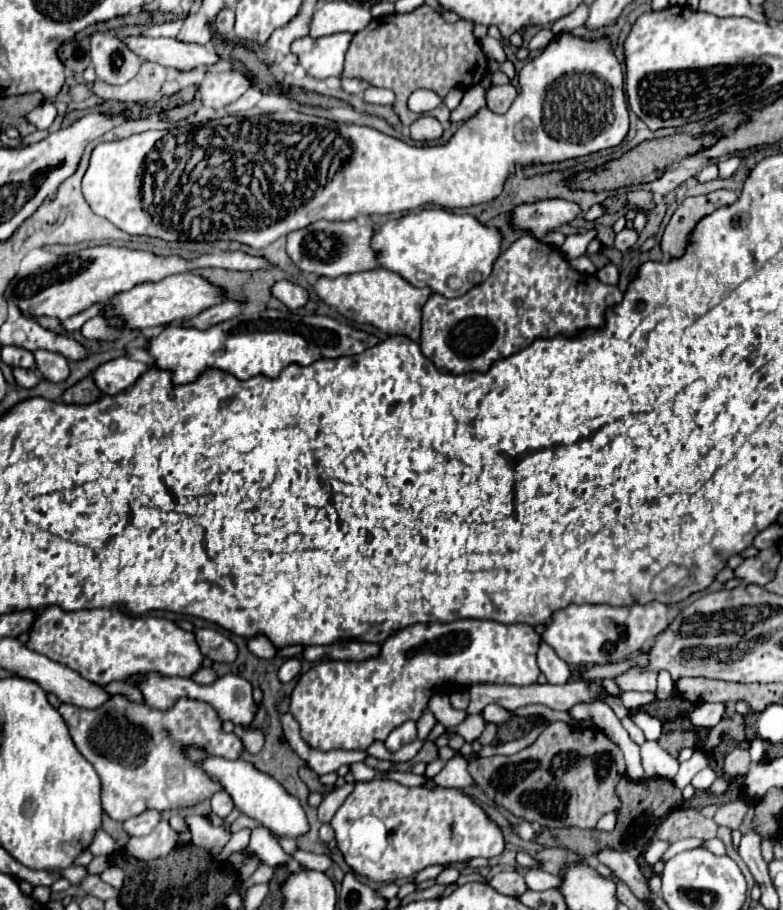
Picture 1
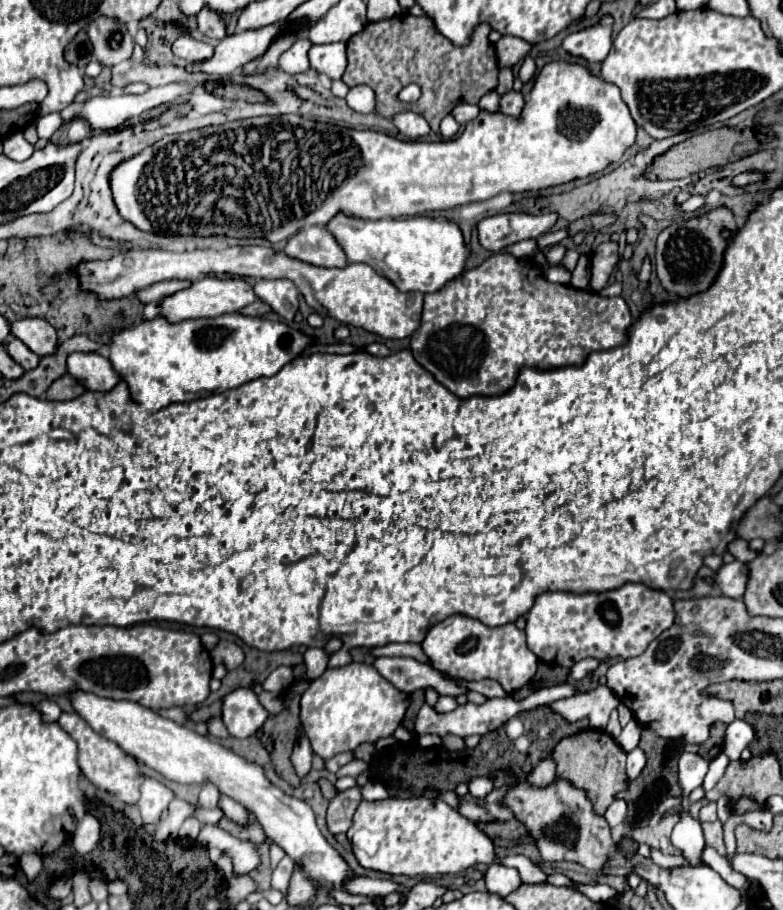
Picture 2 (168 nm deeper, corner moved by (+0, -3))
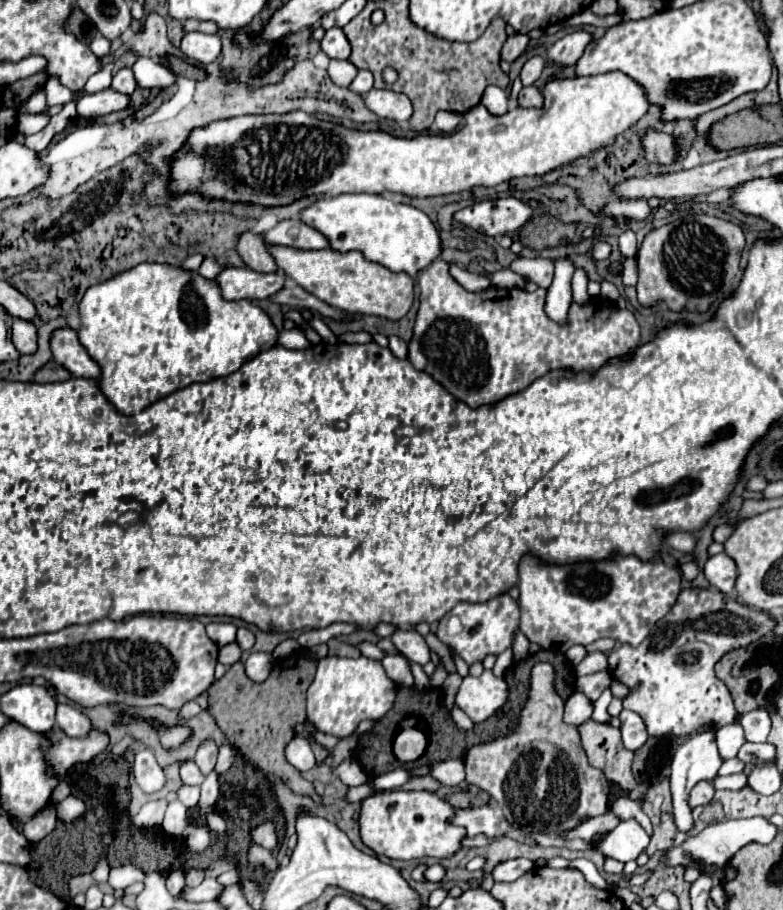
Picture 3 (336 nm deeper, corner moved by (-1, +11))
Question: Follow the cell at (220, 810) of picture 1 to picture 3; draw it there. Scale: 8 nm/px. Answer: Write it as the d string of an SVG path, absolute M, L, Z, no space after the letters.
M206 742L206 744L196 752L194 762L198 764L198 768L200 768L200 772L202 772L204 776L208 776L208 774L214 770L214 766L216 766L216 756L218 756L218 748L214 746L214 742Z

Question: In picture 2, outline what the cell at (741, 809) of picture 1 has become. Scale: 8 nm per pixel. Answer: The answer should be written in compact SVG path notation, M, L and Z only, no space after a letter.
M715 802L703 804L703 808L699 810L699 820L701 822L713 822L713 820L717 820L717 806L715 806Z

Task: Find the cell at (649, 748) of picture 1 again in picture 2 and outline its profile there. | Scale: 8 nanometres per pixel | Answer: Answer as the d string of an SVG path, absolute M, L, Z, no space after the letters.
M632 718L627 725L622 728L621 734L615 739L617 744L626 752L630 752L639 744L643 727L635 718Z

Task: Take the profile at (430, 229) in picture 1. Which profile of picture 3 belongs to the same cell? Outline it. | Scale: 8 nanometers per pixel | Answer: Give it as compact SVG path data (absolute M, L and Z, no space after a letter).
M362 192L320 198L302 212L302 220L320 230L330 240L330 246L334 250L358 250L370 262L378 262L392 272L406 272L410 276L416 276L442 254L440 232L422 210L392 202L378 194Z

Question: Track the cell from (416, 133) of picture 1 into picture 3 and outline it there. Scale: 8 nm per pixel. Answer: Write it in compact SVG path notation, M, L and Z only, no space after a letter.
M374 88L364 96L364 102L380 118L390 118L396 122L410 120L410 114L412 114L410 98L406 98L406 94L400 94L400 92Z

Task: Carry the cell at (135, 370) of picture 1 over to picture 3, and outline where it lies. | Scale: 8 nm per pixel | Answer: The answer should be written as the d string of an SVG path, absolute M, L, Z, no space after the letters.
M72 328L56 330L52 334L52 354L58 364L72 372L72 376L80 378L98 378L100 366L86 354L86 348L78 342L78 334Z

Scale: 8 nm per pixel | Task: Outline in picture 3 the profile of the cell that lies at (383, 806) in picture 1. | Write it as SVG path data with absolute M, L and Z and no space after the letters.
M430 790L374 792L360 804L360 838L370 850L392 860L414 860L426 856L452 858L462 848L466 830L462 830L462 826L450 826L450 814L454 814L454 808Z

